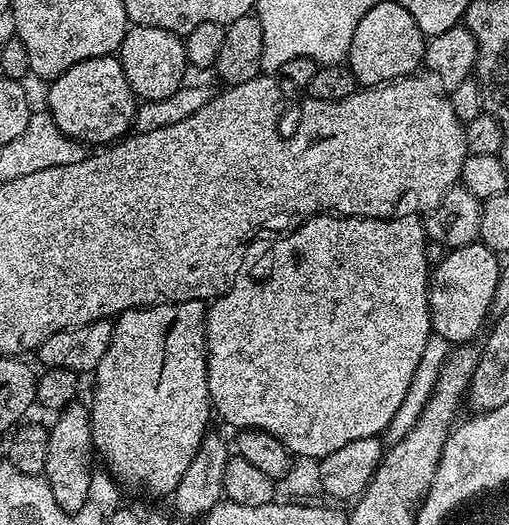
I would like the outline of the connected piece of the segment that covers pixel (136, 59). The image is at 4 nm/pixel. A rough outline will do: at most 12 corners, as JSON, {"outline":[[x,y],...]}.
{"outline":[[131,26],[116,57],[139,100],[182,88],[186,45],[159,27]]}

